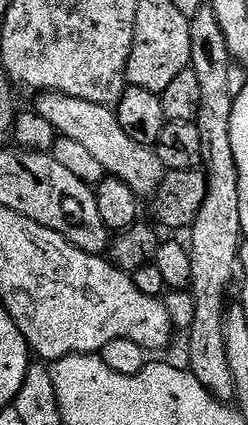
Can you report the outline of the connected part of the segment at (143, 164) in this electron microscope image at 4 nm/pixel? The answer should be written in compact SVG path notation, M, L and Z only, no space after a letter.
M43 92L35 100L38 101L32 104L33 111L38 112L40 118L52 122L59 136L82 143L95 156L96 162L104 166L106 176L116 177L139 198L150 198L157 192L164 175L157 151L149 144L136 142L136 138L125 133L113 107L84 102L84 98L72 98L59 92Z

